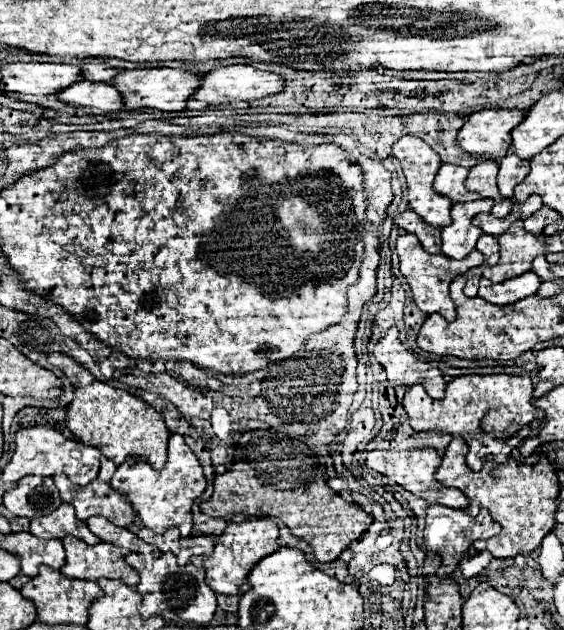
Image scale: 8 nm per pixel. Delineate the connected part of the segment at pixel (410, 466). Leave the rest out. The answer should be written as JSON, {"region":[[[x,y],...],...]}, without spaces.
{"region":[[[370,451],[368,461],[366,461],[366,465],[370,469],[378,471],[380,475],[390,477],[394,483],[402,485],[412,495],[426,499],[428,503],[438,503],[438,505],[452,507],[452,509],[466,509],[468,497],[460,489],[444,487],[442,483],[438,483],[434,479],[434,473],[440,467],[440,463],[442,463],[442,459],[440,459],[440,455],[436,455],[436,451]]]}

